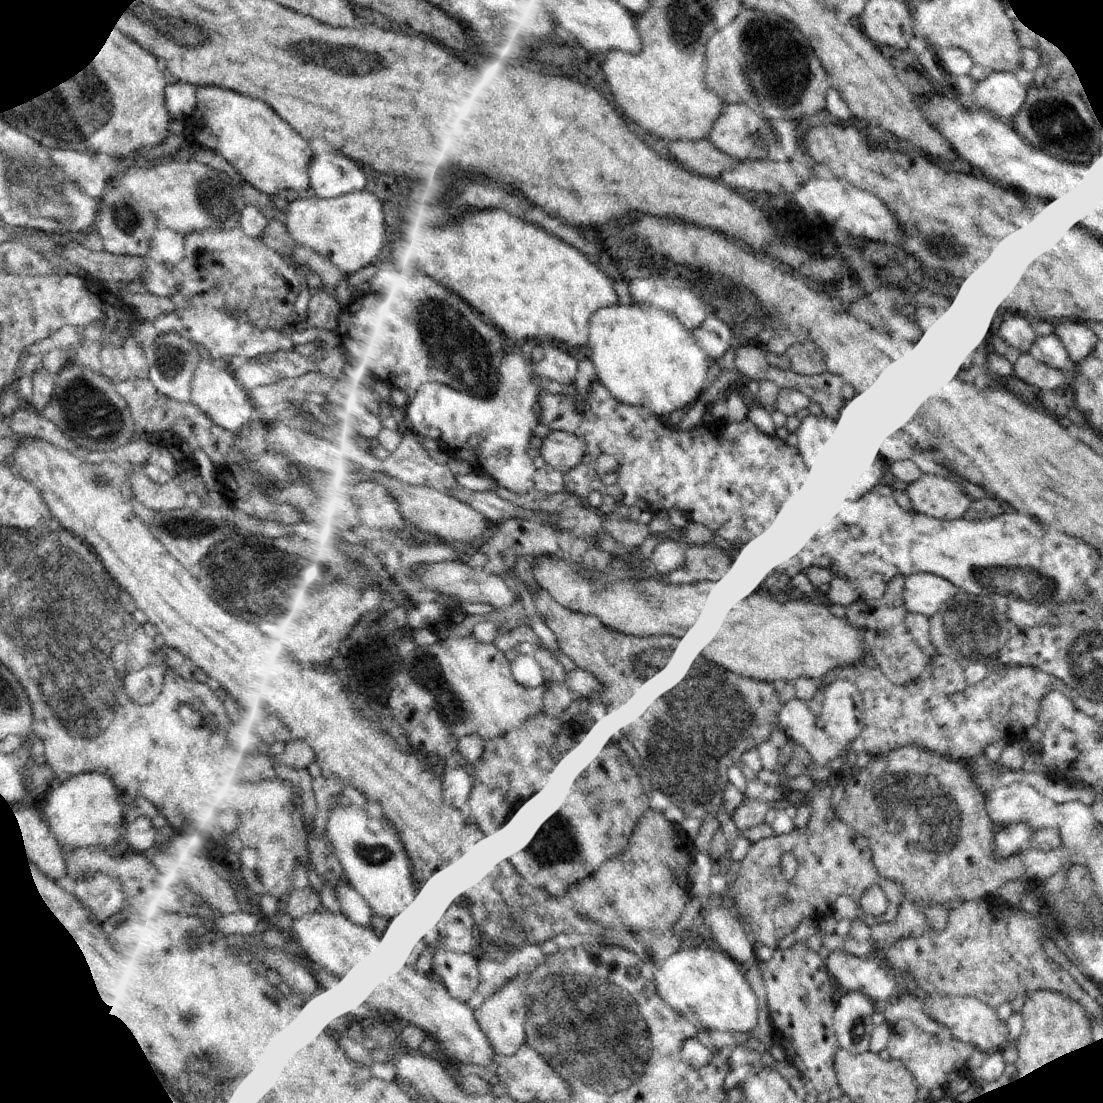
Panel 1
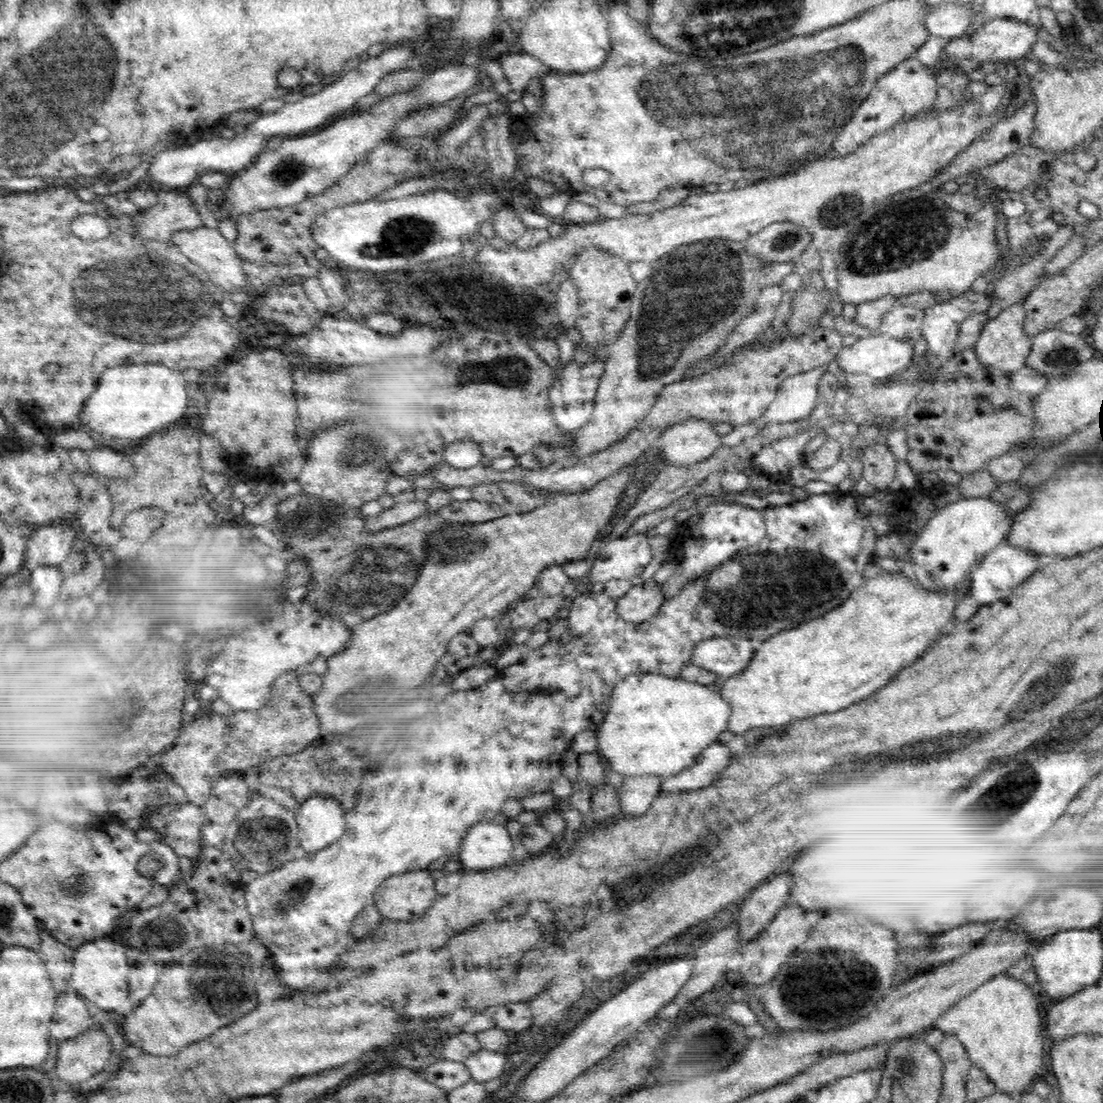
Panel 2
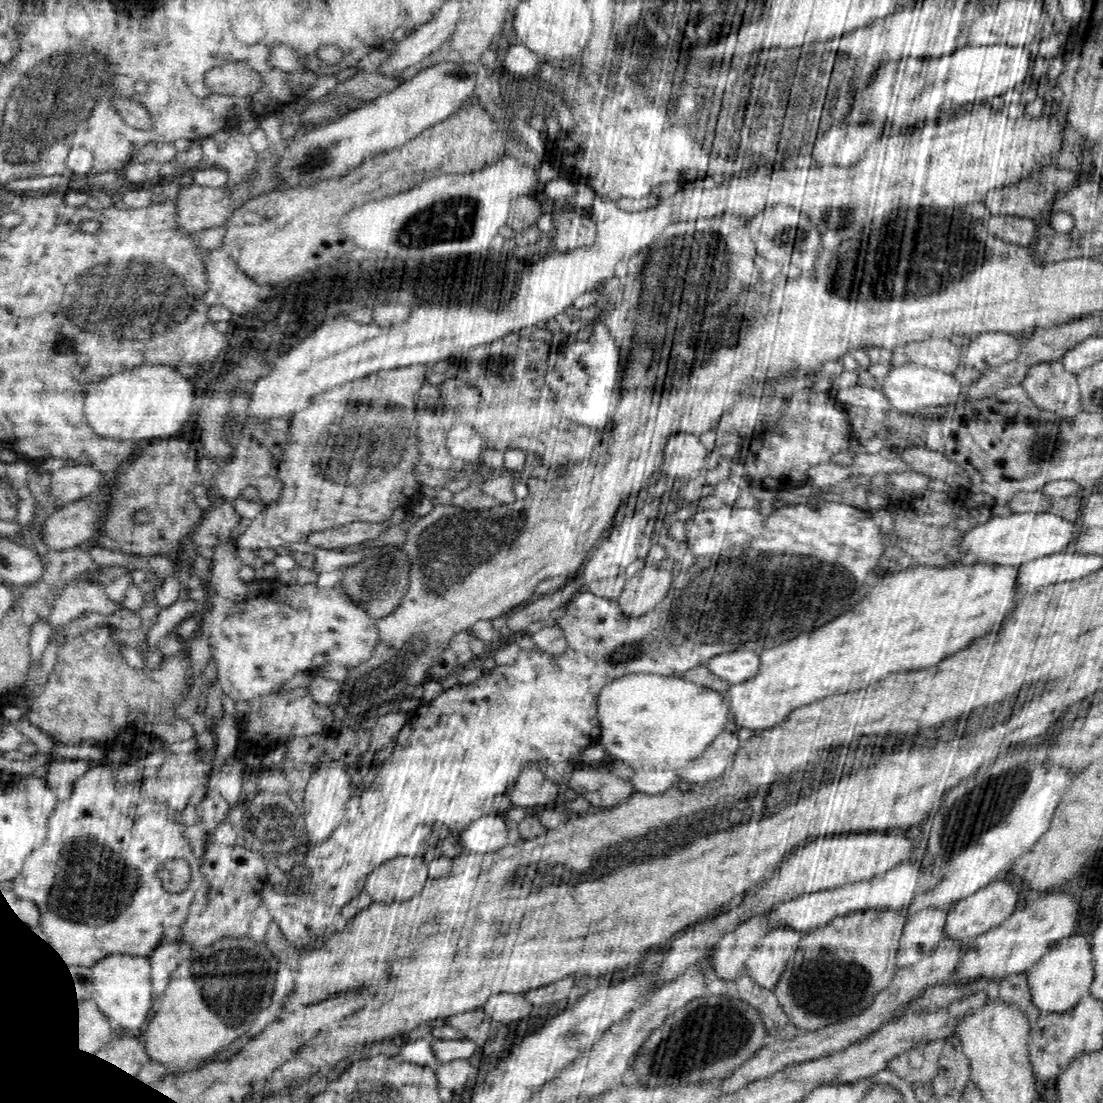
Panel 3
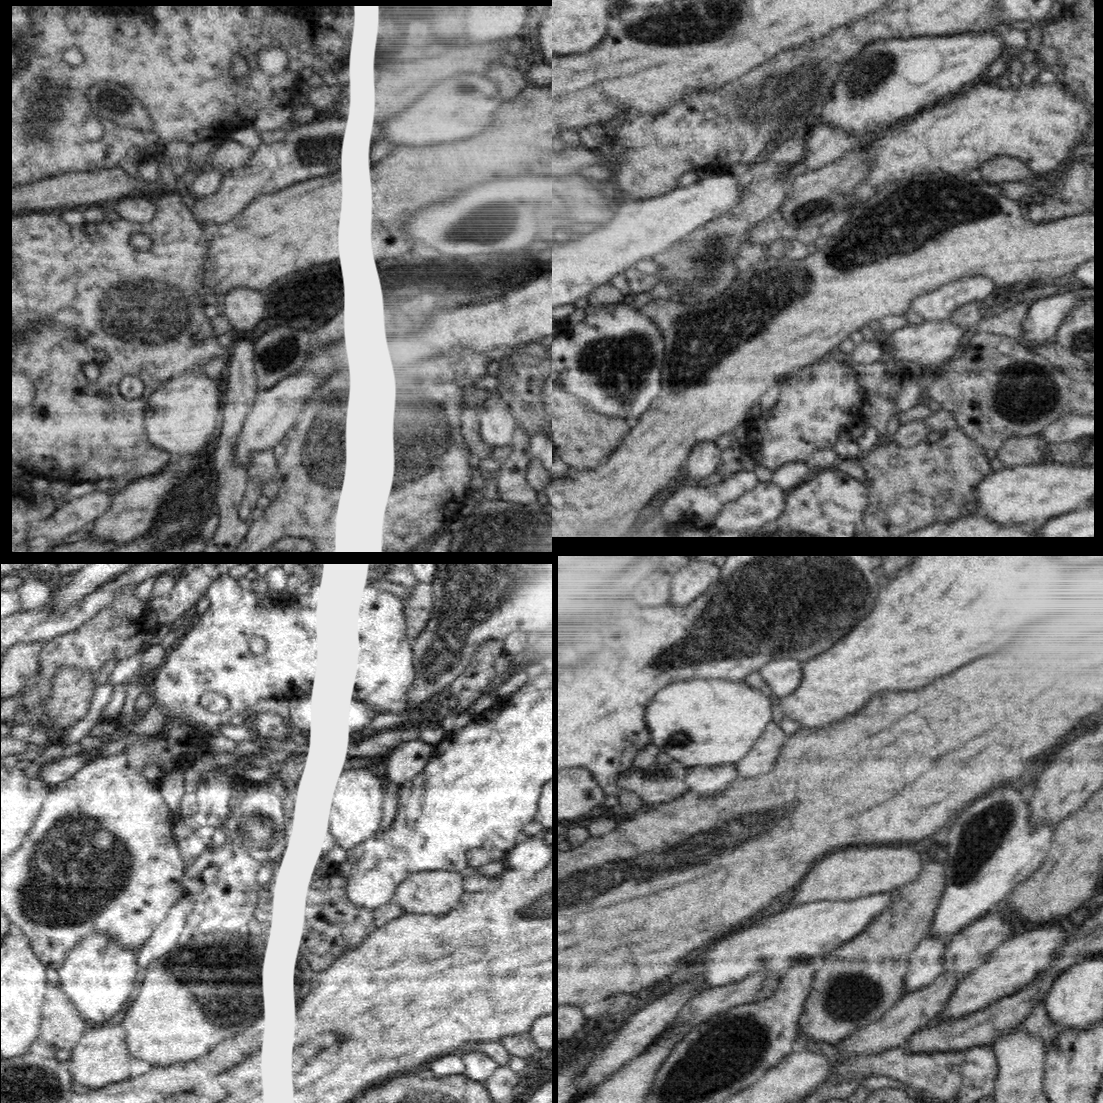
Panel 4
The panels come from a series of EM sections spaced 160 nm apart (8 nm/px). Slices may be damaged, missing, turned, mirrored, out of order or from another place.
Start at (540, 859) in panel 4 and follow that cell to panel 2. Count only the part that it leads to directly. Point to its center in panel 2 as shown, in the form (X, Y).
(483, 847)

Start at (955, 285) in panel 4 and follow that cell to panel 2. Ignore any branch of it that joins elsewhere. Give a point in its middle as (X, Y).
(906, 323)

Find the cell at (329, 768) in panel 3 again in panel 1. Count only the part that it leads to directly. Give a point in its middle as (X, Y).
(926, 592)

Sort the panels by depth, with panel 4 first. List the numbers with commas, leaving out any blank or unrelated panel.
4, 3, 2, 1

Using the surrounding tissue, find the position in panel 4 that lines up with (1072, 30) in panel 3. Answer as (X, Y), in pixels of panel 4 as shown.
(1063, 5)

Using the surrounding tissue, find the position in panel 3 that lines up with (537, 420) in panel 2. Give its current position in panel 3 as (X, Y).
(529, 413)

